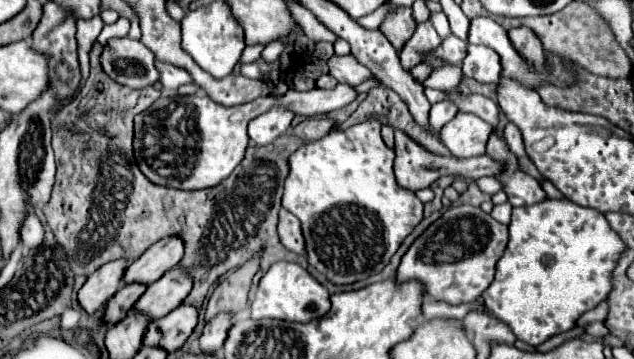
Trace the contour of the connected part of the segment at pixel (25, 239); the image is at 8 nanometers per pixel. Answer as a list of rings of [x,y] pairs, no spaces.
[[[34,211],[26,213],[26,221],[22,221],[22,229],[20,229],[22,243],[28,249],[32,249],[32,247],[36,247],[36,245],[42,243],[42,237],[44,237],[44,229],[42,229],[40,219],[34,215]]]

